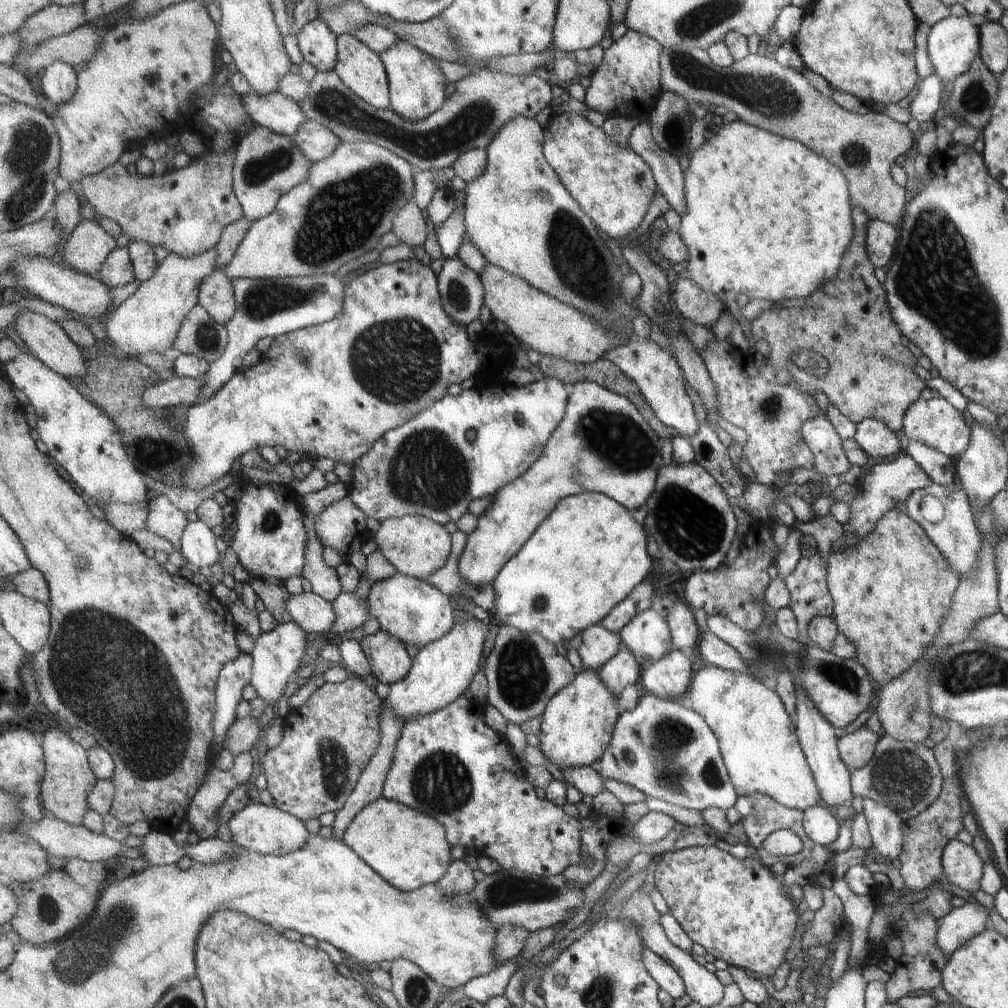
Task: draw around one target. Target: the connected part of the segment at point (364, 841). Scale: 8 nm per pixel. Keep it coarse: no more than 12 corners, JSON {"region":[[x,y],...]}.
{"region":[[380,798],[344,841],[402,891],[456,861],[446,826]]}

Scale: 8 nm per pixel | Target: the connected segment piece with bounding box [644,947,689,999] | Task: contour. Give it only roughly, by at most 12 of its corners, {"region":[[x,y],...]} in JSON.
{"region":[[646,947],[644,959],[650,974],[674,999],[689,994],[666,958]]}

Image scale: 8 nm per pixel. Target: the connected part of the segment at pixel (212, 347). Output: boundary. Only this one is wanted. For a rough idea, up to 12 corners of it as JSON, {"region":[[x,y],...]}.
{"region":[[199,305],[190,312],[175,353],[224,356],[229,329]]}

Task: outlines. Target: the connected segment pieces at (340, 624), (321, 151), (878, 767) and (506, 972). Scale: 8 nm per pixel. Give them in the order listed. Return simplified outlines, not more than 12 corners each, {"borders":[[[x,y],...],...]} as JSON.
{"borders":[[[344,592],[333,603],[334,633],[364,628],[373,618],[369,598]],[[316,120],[292,137],[314,163],[333,156],[344,142]],[[880,736],[850,769],[854,796],[902,821],[929,808],[942,774],[923,743]],[[520,955],[496,972],[478,976],[463,988],[466,996],[486,1005],[506,996],[520,968]]]}

